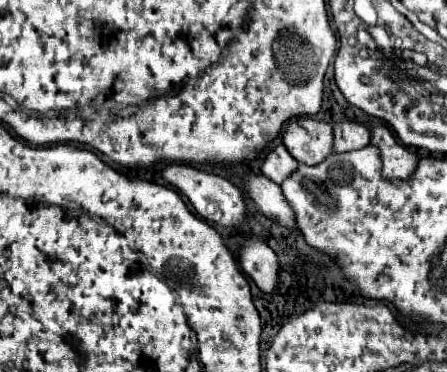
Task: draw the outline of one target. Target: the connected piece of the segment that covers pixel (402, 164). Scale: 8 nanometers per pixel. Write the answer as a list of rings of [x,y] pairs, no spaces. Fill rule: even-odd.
[[[378,125],[372,129],[372,145],[382,157],[382,177],[388,181],[408,181],[418,167],[420,157],[402,145],[388,127]]]

